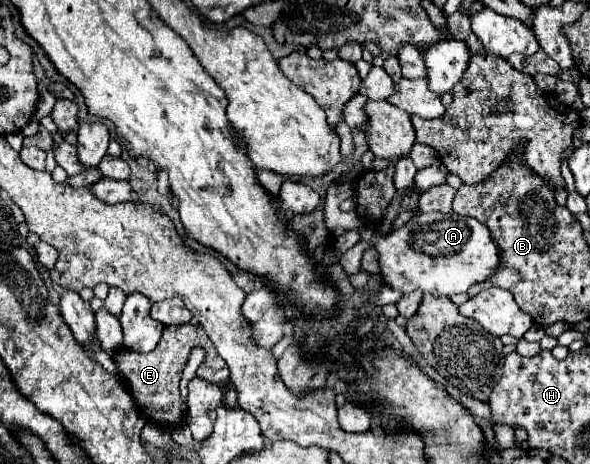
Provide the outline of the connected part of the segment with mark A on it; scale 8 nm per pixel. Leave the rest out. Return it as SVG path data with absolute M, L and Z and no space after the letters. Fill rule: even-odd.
M418 213L404 227L400 227L388 235L380 235L376 231L364 227L360 227L359 230L362 240L372 241L380 255L384 283L402 293L428 291L434 297L440 297L440 295L450 297L454 293L466 293L470 285L492 277L502 263L500 247L496 247L496 241L494 241L490 229L486 225L482 225L480 221L476 221L474 217L464 217L458 213Z

